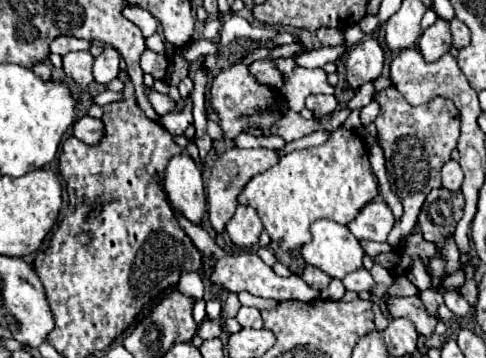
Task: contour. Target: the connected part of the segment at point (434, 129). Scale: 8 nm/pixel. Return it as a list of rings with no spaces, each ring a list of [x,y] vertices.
[[[394,87],[376,93],[376,101],[380,101],[380,117],[374,121],[378,129],[376,137],[386,157],[386,173],[394,187],[392,191],[398,195],[404,207],[402,219],[394,223],[394,229],[388,235],[388,243],[396,247],[406,235],[412,233],[426,195],[432,189],[442,187],[440,169],[450,159],[450,153],[458,143],[460,117],[456,105],[446,97],[436,97],[414,107]]]

